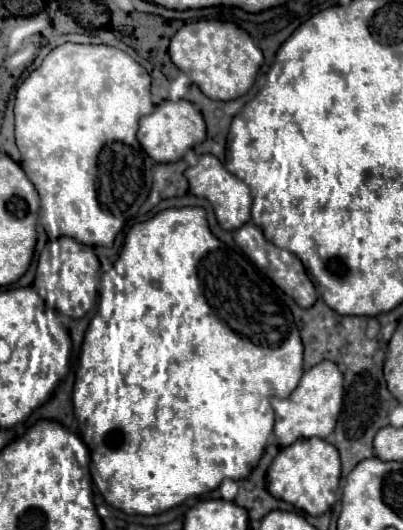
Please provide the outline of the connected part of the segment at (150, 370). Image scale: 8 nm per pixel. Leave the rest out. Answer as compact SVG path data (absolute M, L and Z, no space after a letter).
M168 208L146 222L134 224L126 234L126 242L119 258L111 270L102 276L98 314L92 318L84 336L80 368L76 372L72 395L80 436L92 454L90 475L105 503L126 514L162 514L182 504L190 496L200 496L216 490L226 478L246 478L258 466L274 428L270 396L290 396L292 388L296 388L300 376L304 374L302 354L304 348L300 332L294 324L288 306L274 290L270 278L264 276L248 258L244 258L242 252L230 250L210 232L204 208Z

